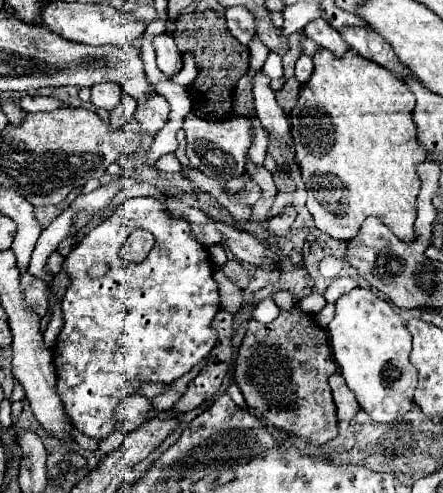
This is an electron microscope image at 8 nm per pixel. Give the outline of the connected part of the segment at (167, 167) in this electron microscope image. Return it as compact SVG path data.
M165 154L157 160L157 168L161 172L181 172L181 164L179 160L175 158L175 154Z

